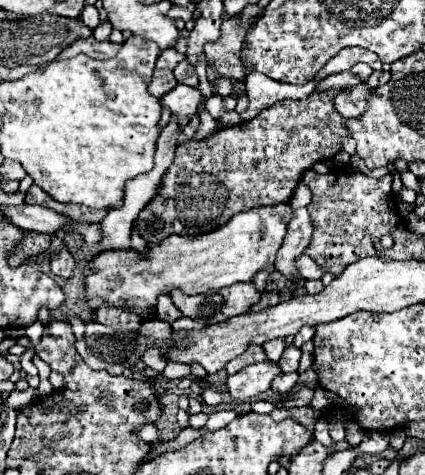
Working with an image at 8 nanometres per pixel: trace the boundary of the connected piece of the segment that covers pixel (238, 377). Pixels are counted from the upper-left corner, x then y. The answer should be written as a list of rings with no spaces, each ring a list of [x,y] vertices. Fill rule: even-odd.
[[[253,363],[227,377],[227,391],[237,401],[249,401],[269,389],[271,381],[281,373],[275,363]]]

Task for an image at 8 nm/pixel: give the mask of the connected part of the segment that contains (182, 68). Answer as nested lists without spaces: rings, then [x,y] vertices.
[[[181,61],[177,67],[175,67],[175,79],[183,85],[191,85],[191,87],[197,87],[199,79],[197,79],[197,73],[195,73],[195,67],[189,63],[189,61]]]

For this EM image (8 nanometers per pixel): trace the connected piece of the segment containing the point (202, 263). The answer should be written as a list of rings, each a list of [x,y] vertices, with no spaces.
[[[273,205],[273,207],[259,207],[253,211],[237,213],[229,223],[221,225],[217,231],[197,235],[197,239],[185,239],[181,235],[171,235],[165,243],[159,243],[157,247],[149,247],[149,257],[141,259],[137,251],[105,251],[93,257],[93,273],[87,277],[85,287],[87,293],[85,297],[89,299],[89,307],[95,311],[97,305],[109,303],[109,305],[123,305],[139,315],[153,317],[155,315],[155,305],[157,305],[157,295],[159,293],[169,293],[171,289],[179,287],[185,293],[209,293],[213,289],[223,289],[239,281],[251,281],[255,273],[271,265],[275,261],[275,255],[283,243],[285,231],[287,231],[287,221],[291,219],[291,207],[289,205]]]

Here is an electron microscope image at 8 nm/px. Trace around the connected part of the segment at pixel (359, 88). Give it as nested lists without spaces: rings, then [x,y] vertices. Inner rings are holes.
[[[359,83],[355,87],[343,87],[335,95],[333,103],[335,103],[335,109],[341,113],[341,117],[351,119],[365,113],[367,97],[371,97],[371,87],[367,83]]]

